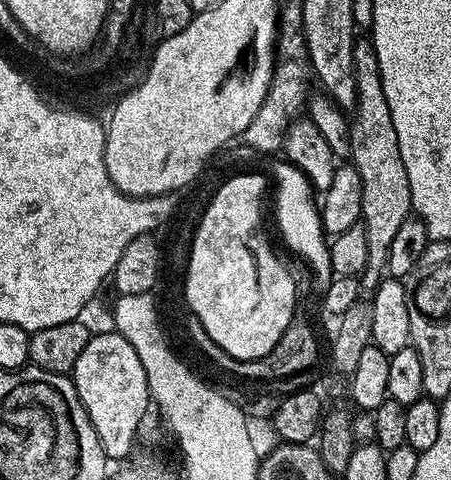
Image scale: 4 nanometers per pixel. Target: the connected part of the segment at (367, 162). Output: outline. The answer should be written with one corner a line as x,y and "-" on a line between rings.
357,45
353,52
353,60
356,74
356,105
350,118
350,162
356,167
362,180
360,216
368,246
362,286
365,291
371,292
382,281
382,275
387,271
387,256
390,255
394,236
397,235
402,222
413,213
413,208
410,180
406,180
406,164
402,164
402,152
398,149
398,132
394,132
394,116
390,116
390,104
386,104
386,96
382,92
380,69
371,45

